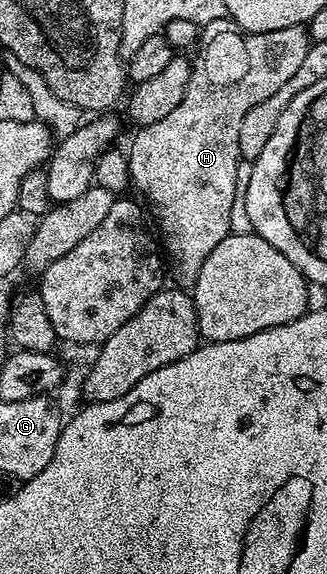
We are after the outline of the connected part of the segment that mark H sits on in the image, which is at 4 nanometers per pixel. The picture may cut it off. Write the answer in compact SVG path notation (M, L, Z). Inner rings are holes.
M227 17L203 23L198 42L201 47L204 45L204 53L192 62L190 84L186 88L186 96L182 96L182 104L178 104L170 116L158 120L158 124L139 127L132 143L126 146L132 186L148 197L147 205L150 210L152 205L151 213L154 218L156 213L160 221L158 234L162 239L163 253L170 259L170 278L180 288L196 285L198 272L202 272L202 264L206 264L206 256L210 256L210 252L214 252L214 248L218 248L230 233L230 208L234 208L238 164L242 161L238 128L242 128L246 112L250 112L254 104L262 104L262 100L267 100L273 92L278 92L278 88L298 72L310 45L304 26L249 34Z

